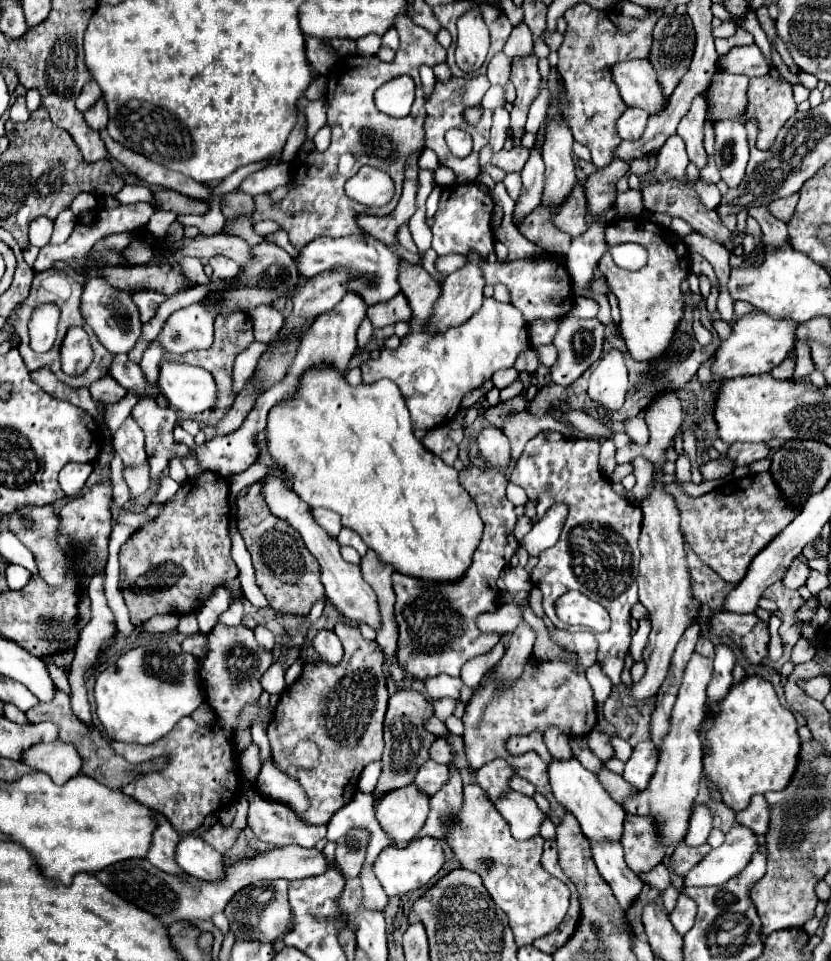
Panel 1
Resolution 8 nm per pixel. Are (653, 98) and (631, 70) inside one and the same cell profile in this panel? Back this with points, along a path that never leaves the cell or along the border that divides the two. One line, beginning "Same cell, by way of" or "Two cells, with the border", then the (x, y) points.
Same cell, by way of (648, 82)

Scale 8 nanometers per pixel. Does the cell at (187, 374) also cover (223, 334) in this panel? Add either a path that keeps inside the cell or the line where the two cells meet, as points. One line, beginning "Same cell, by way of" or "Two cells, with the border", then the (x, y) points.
Two cells, with the border (185, 362), (190, 365), (202, 367), (202, 369), (206, 369), (206, 371), (209, 371), (214, 376), (219, 393), (218, 407)

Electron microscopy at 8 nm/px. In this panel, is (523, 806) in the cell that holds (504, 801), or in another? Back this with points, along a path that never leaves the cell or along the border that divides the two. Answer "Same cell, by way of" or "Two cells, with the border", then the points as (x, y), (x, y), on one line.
Same cell, by way of (513, 806)

